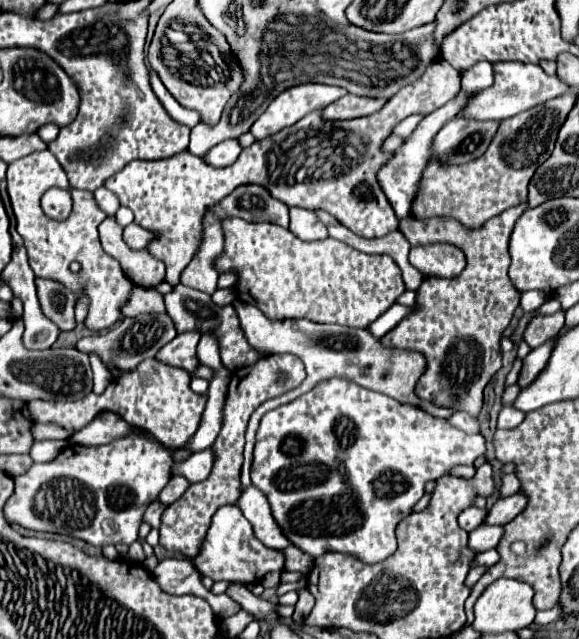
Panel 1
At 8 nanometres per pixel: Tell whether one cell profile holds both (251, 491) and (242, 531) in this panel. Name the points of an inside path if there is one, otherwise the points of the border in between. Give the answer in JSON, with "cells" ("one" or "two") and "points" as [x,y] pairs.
{"cells":"two","points":[[238,504],[243,515],[253,526],[255,537],[263,545],[271,549],[283,550]]}

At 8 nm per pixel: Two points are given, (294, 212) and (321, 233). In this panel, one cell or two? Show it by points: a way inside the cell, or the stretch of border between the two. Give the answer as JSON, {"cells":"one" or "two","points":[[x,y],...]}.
{"cells":"one","points":[[316,231]]}

